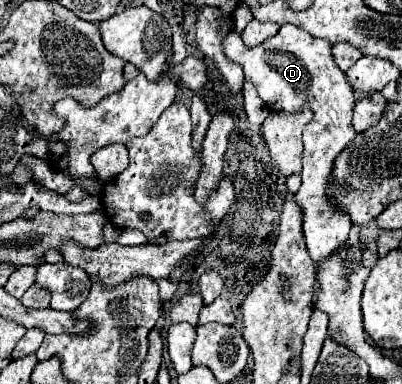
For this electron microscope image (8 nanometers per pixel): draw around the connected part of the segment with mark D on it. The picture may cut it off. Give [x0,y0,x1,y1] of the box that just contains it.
[223,24,355,274]

